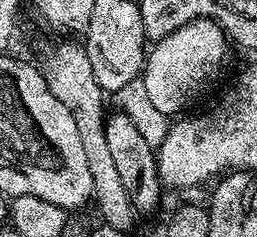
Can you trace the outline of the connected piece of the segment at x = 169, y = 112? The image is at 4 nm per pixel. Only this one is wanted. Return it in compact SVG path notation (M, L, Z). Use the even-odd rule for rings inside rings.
M197 18L181 29L175 29L169 36L158 39L152 46L153 50L150 49L146 55L141 77L152 105L156 106L157 112L169 118L184 113L185 108L214 84L225 62L229 40L220 26L210 18Z

